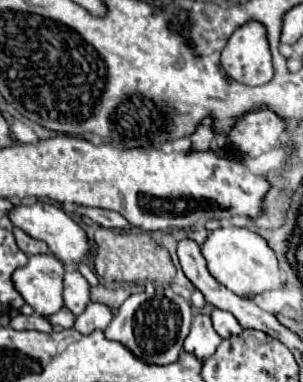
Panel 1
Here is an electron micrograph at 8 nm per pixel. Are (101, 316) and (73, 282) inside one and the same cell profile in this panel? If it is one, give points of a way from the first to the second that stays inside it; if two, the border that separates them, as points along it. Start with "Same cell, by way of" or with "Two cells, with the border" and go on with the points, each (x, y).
Two cells, with the border (75, 317), (78, 317), (80, 314), (82, 314), (82, 312), (86, 310), (86, 306), (91, 301)

